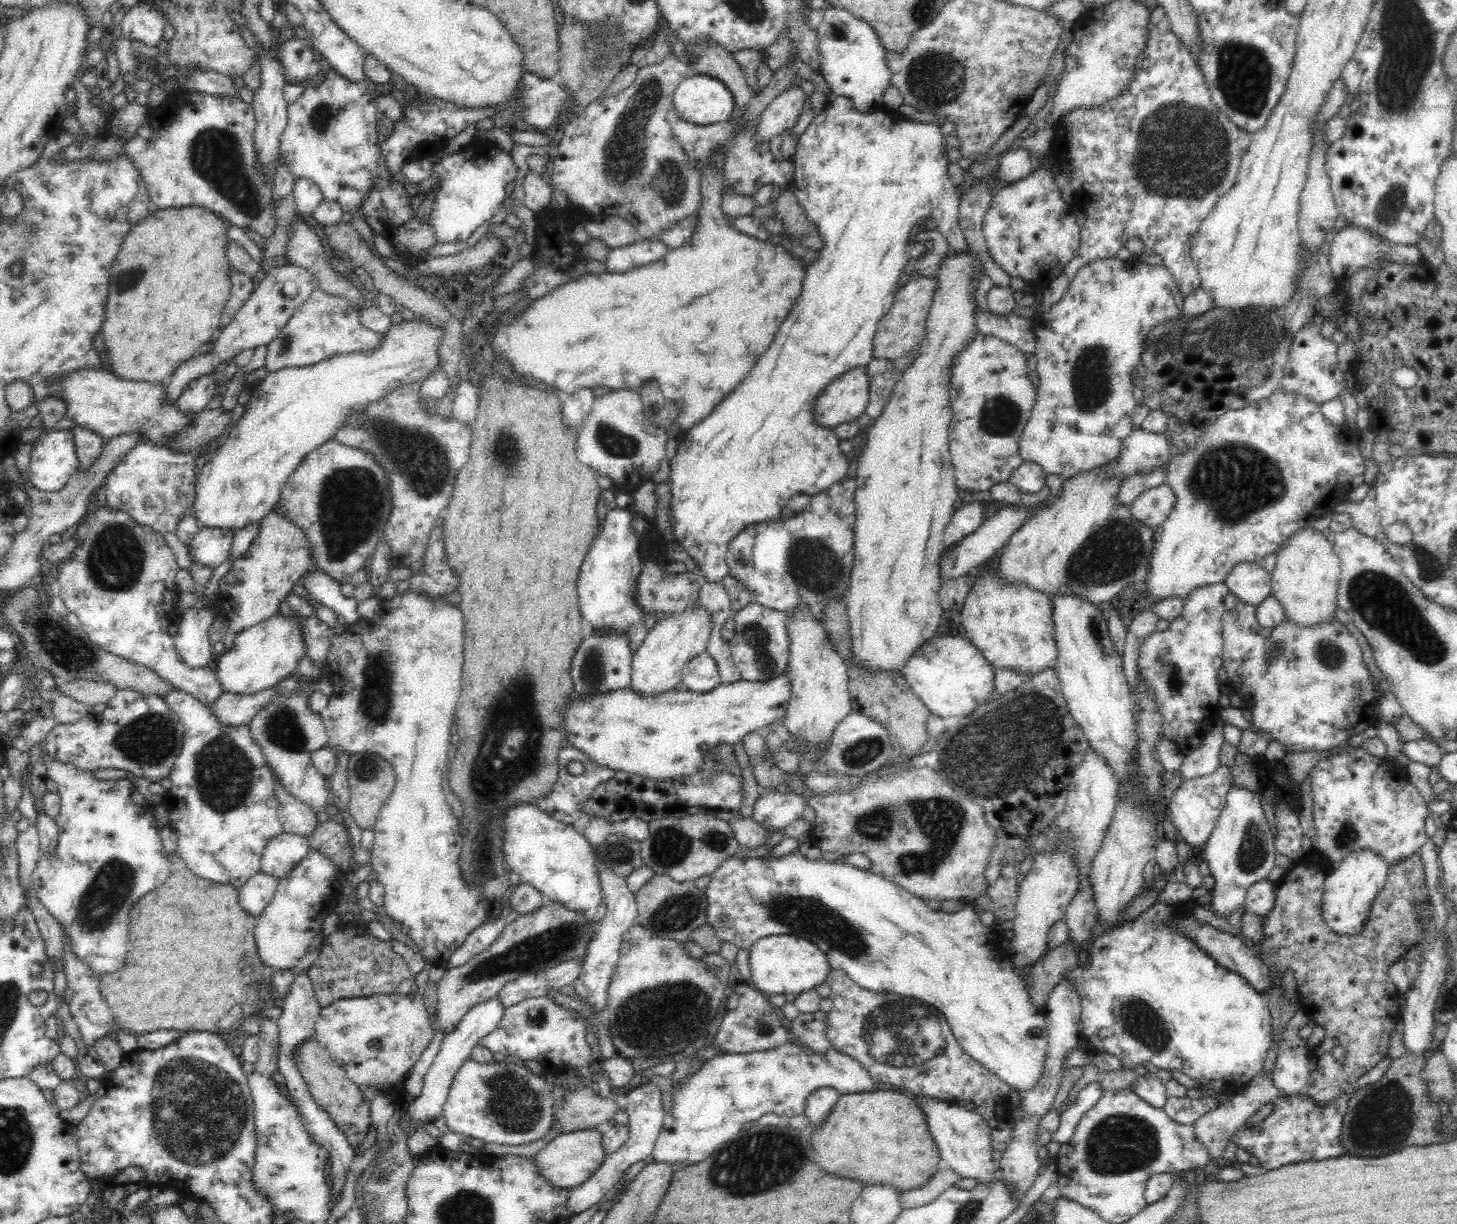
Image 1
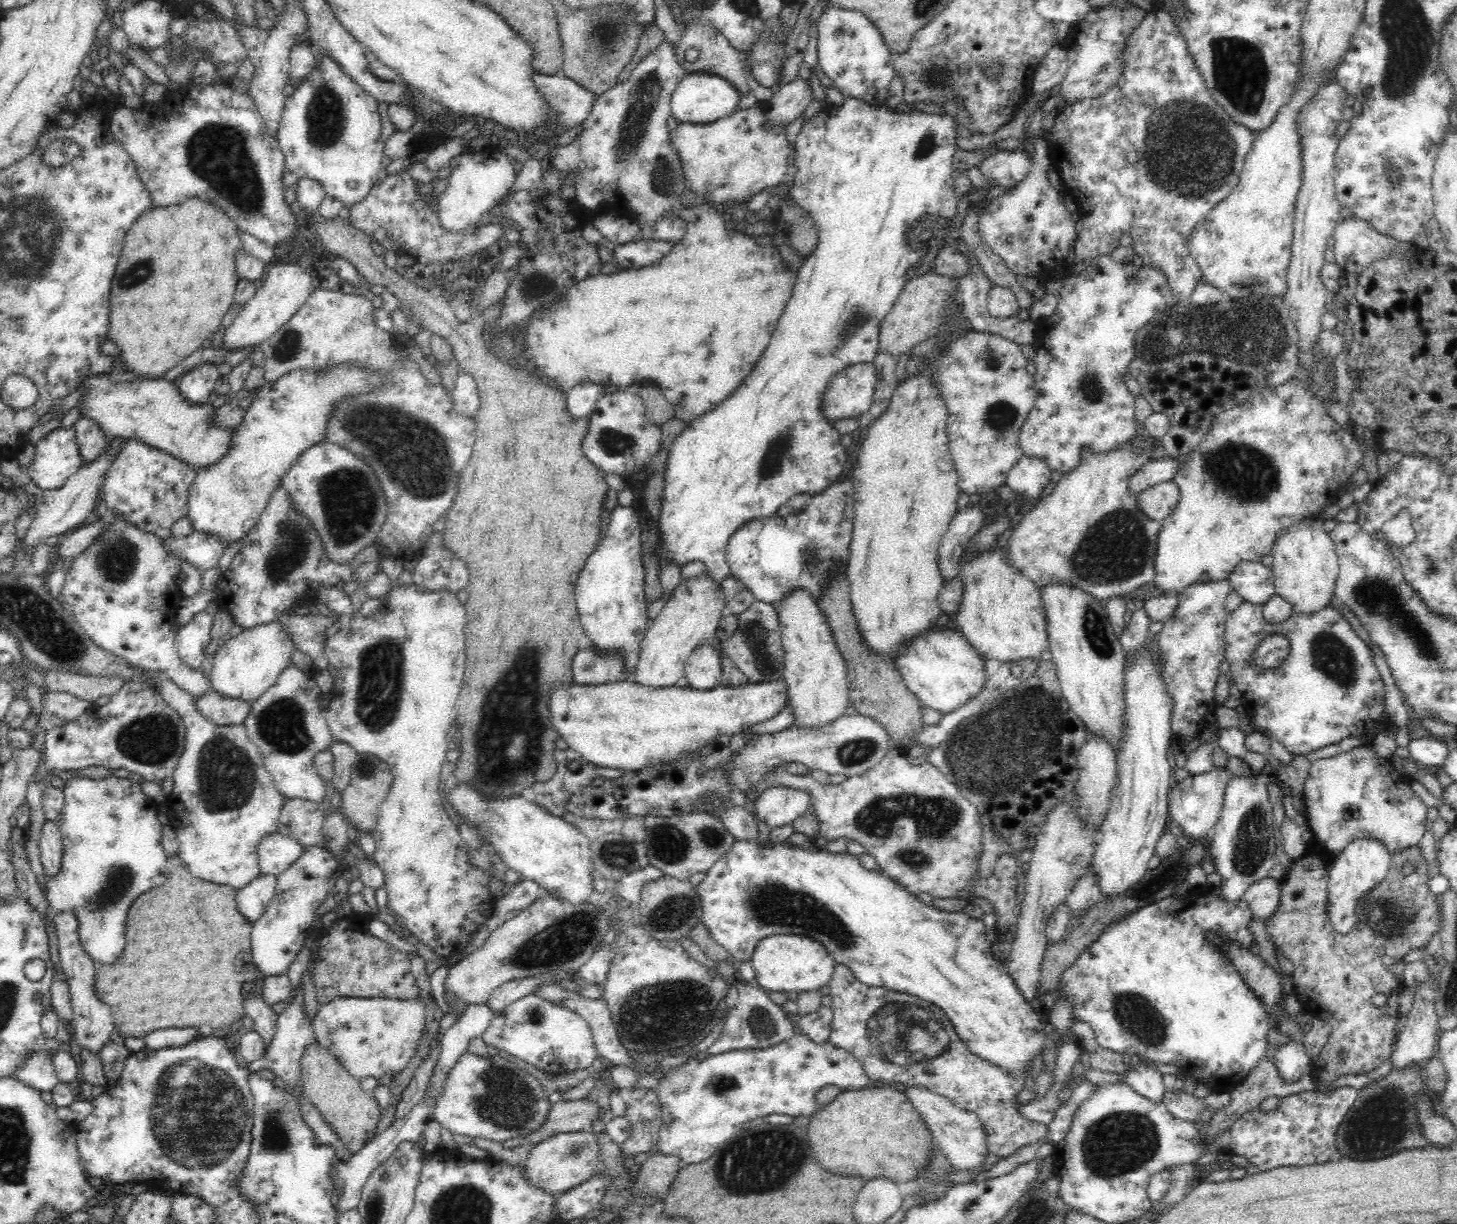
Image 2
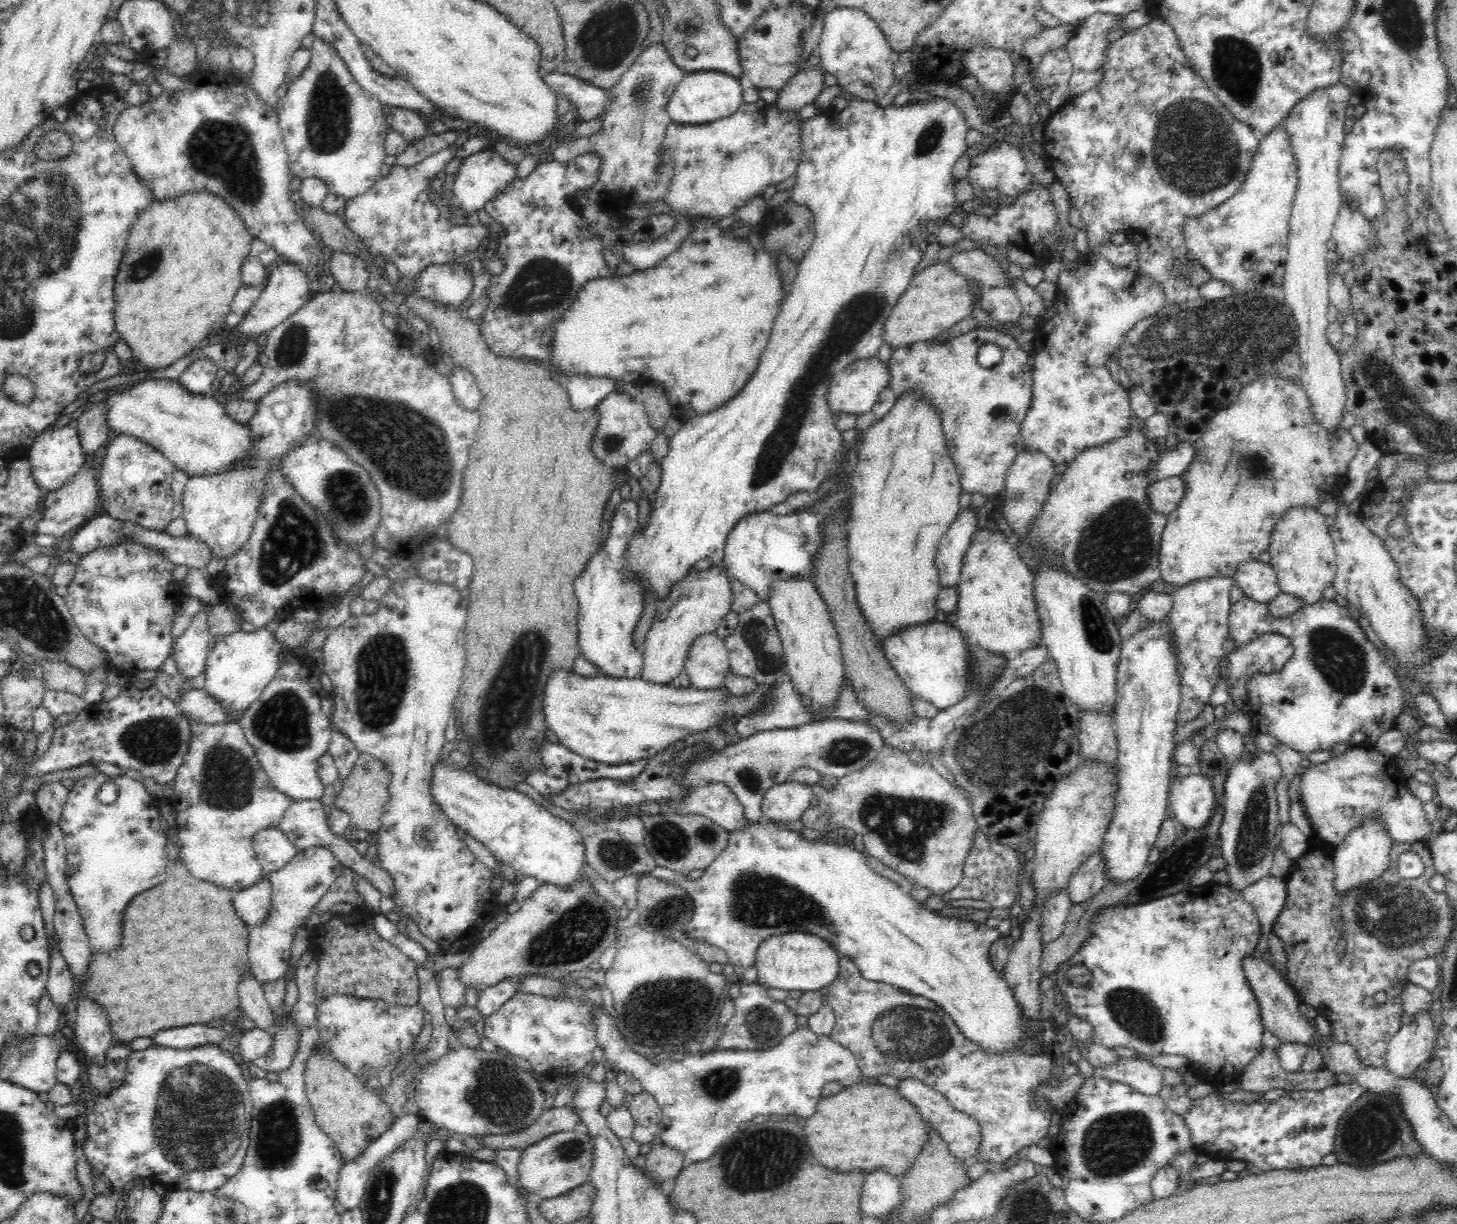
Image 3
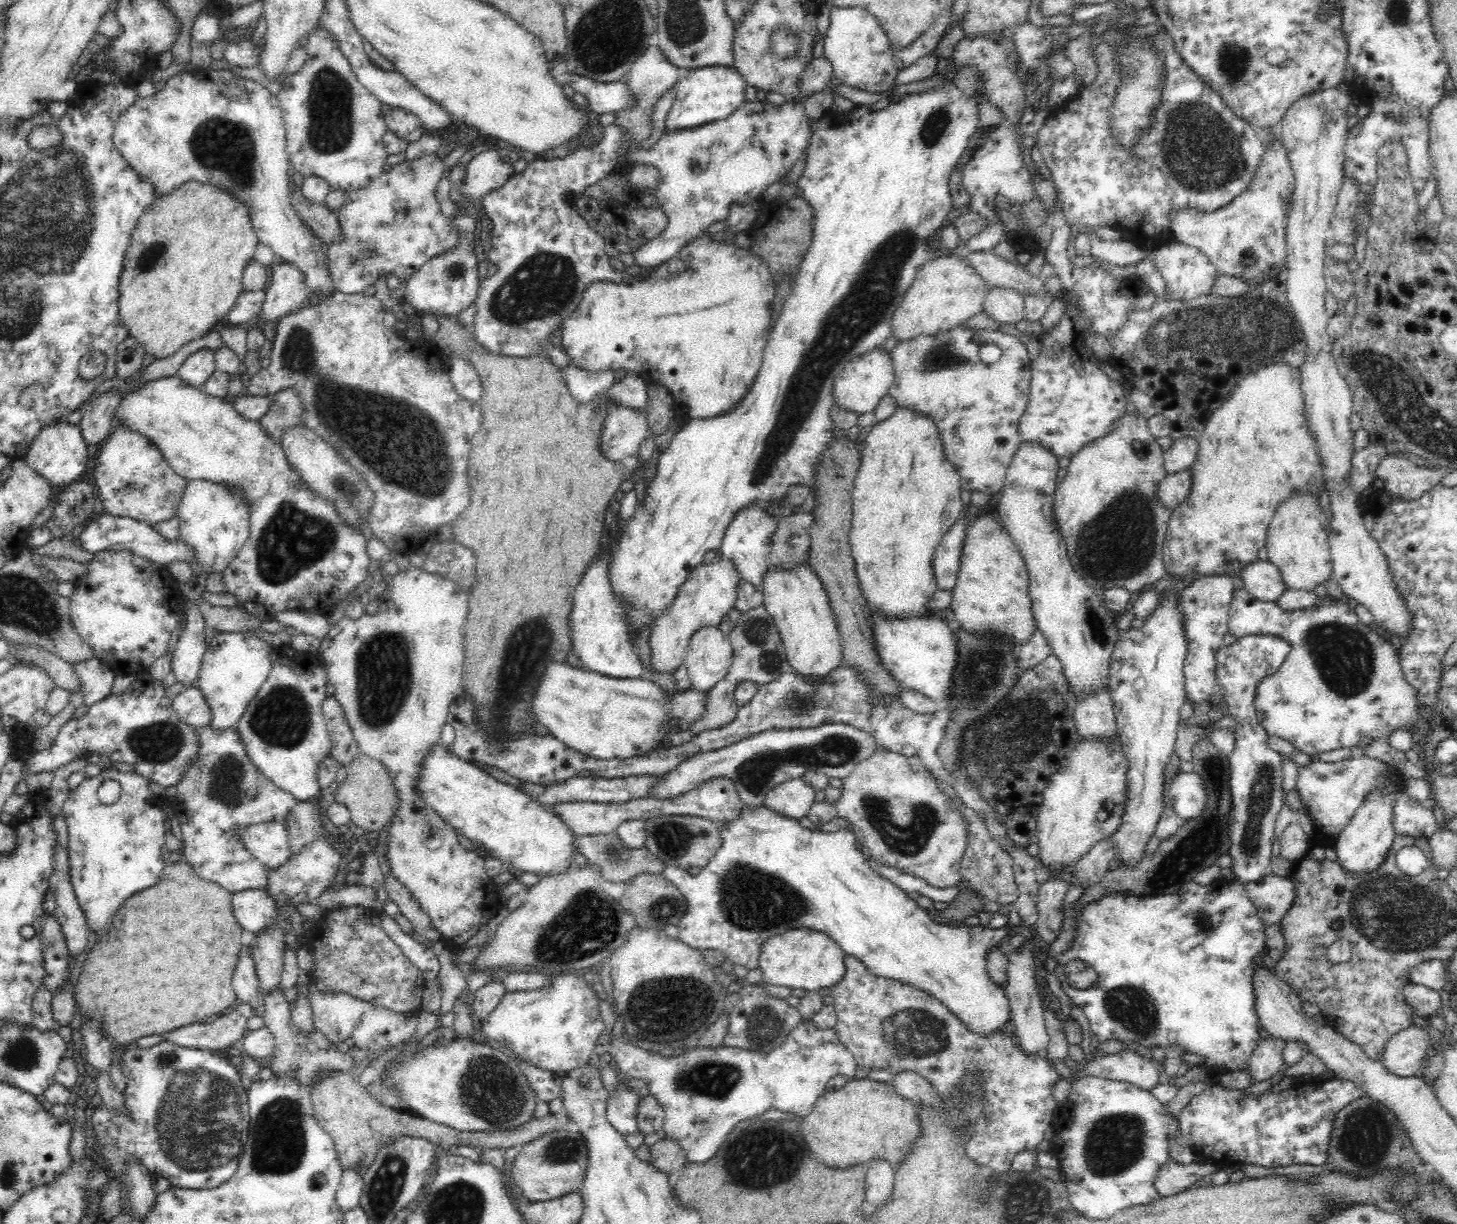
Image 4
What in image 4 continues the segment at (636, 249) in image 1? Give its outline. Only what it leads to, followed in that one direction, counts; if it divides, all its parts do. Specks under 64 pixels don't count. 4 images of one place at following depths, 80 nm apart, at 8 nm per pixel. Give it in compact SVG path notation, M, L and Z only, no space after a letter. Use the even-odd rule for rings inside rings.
M786 100L781 105L770 101L745 101L728 118L715 120L696 128L665 130L652 148L634 151L629 160L638 164L651 164L660 171L660 186L656 188L653 201L668 217L668 226L656 238L635 248L631 253L642 271L654 269L672 259L690 240L698 237L714 223L727 219L734 206L764 200L767 188L774 182L783 182L788 172L804 153L810 138L810 119L804 114L803 103Z

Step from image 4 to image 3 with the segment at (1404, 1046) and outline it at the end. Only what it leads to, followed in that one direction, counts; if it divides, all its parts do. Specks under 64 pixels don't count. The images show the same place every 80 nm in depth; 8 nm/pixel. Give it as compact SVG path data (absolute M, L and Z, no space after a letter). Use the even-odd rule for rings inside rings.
M1418 1010L1412 1014L1413 1020L1408 1026L1402 1026L1387 1044L1387 1057L1385 1066L1390 1073L1402 1079L1426 1064L1434 1057L1435 1046L1437 1045L1437 1032L1434 1029L1434 1022L1428 1010Z

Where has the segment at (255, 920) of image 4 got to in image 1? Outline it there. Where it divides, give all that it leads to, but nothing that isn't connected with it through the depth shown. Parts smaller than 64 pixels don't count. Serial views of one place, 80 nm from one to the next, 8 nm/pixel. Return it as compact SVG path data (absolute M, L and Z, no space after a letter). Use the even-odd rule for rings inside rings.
M254 872L238 889L239 905L252 916L259 916L274 898L278 881L262 872Z

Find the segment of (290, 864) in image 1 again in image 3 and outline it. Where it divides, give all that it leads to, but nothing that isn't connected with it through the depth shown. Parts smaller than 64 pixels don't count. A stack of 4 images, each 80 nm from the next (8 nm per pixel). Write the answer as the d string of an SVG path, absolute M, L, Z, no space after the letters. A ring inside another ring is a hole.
M277 828L256 833L252 846L254 846L264 876L283 869L300 852Z

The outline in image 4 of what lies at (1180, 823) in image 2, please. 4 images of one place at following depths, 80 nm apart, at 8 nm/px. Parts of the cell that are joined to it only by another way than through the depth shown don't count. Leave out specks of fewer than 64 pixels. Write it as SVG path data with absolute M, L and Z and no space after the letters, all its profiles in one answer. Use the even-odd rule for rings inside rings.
M1179 771L1166 788L1166 803L1185 822L1204 816L1207 798L1204 781L1196 771Z

